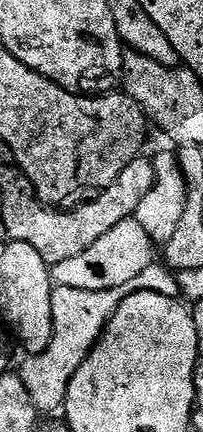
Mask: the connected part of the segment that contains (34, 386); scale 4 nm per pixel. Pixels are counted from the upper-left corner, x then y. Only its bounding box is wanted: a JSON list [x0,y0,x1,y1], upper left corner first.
[17,263,180,414]

